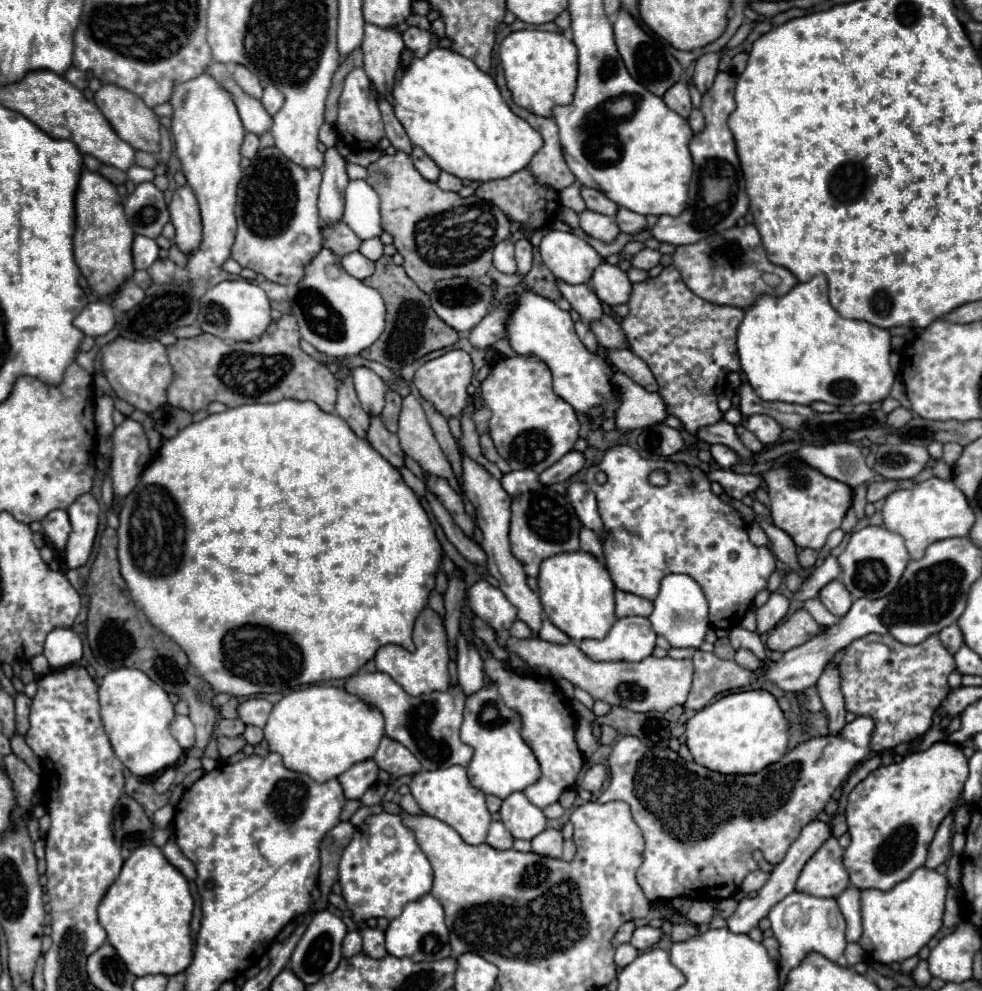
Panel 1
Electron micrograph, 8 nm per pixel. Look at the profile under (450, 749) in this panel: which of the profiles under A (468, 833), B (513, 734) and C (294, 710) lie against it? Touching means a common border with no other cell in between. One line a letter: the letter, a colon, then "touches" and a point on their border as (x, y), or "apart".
A: touches (443, 768)
B: touches (459, 733)
C: touches (368, 704)

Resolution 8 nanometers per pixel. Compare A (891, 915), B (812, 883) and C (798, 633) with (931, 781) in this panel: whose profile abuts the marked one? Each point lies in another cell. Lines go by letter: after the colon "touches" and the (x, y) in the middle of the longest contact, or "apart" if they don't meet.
A: touches (895, 884)
B: touches (845, 868)
C: apart

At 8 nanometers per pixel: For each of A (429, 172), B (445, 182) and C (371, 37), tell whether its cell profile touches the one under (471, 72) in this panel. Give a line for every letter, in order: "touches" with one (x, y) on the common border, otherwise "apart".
A: touches (428, 155)
B: touches (454, 174)
C: touches (394, 83)

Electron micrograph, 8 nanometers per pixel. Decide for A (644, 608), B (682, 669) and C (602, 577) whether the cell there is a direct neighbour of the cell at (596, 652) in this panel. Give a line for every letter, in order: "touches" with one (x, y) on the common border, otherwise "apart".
A: touches (633, 615)
B: touches (610, 661)
C: touches (601, 638)

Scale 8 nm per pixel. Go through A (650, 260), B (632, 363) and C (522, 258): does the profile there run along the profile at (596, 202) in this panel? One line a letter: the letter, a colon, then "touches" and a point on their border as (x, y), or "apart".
A: apart
B: apart
C: apart

